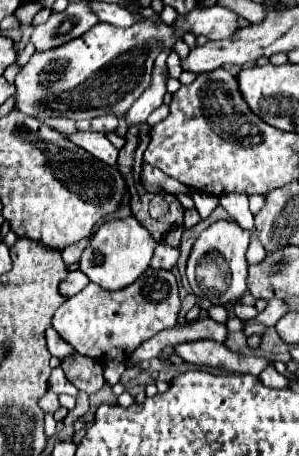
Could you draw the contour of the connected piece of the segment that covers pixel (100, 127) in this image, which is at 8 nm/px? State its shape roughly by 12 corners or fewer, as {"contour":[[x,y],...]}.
{"contour":[[115,115],[79,121],[79,131],[113,133],[119,125]]}

